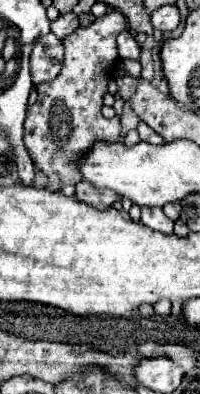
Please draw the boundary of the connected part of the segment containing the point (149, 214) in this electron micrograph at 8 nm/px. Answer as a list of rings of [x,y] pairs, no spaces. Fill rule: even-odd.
[[[141,208],[141,222],[153,230],[159,230],[163,234],[173,234],[173,220],[169,220],[161,208]]]

